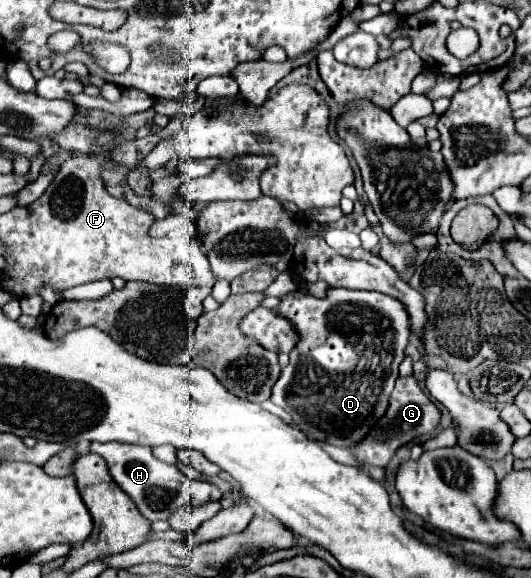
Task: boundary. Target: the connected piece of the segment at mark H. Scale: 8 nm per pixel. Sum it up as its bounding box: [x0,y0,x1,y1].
[91,443,223,521]

